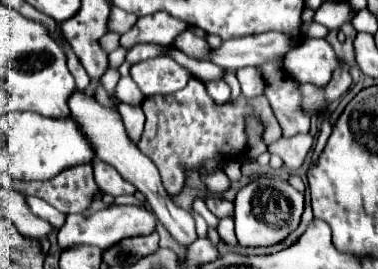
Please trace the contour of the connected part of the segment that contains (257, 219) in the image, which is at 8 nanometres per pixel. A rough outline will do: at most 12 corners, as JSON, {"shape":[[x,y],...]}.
{"shape":[[277,175],[235,199],[243,247],[281,243],[299,225],[303,193]]}

